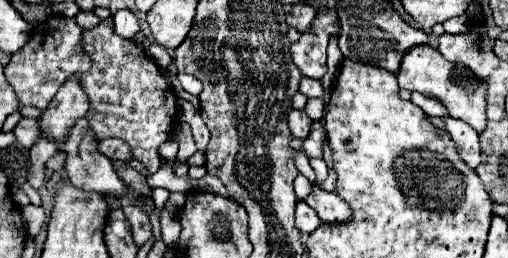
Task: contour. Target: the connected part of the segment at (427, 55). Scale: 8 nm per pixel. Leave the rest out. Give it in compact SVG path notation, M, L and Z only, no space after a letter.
M431 46L411 48L401 62L397 80L399 80L399 86L405 90L421 92L423 96L437 98L449 110L449 116L467 122L471 128L477 130L477 134L485 130L487 126L485 82L477 80L477 76L473 76L473 72L469 72L469 68L465 68L463 64L451 64L449 60L445 60L435 48Z

